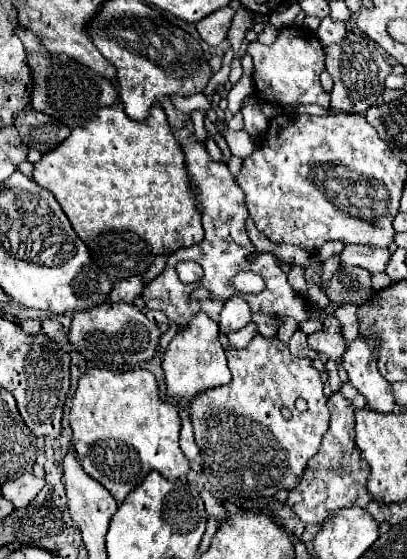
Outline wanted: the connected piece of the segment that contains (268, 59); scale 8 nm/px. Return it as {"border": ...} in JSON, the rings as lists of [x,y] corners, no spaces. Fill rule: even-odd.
{"border":[[[298,26],[282,28],[274,44],[264,46],[260,42],[248,42],[248,54],[254,60],[254,86],[256,98],[274,106],[298,106],[298,104],[318,104],[322,108],[330,106],[330,94],[320,86],[320,72],[324,70],[324,48],[316,36]]]}

